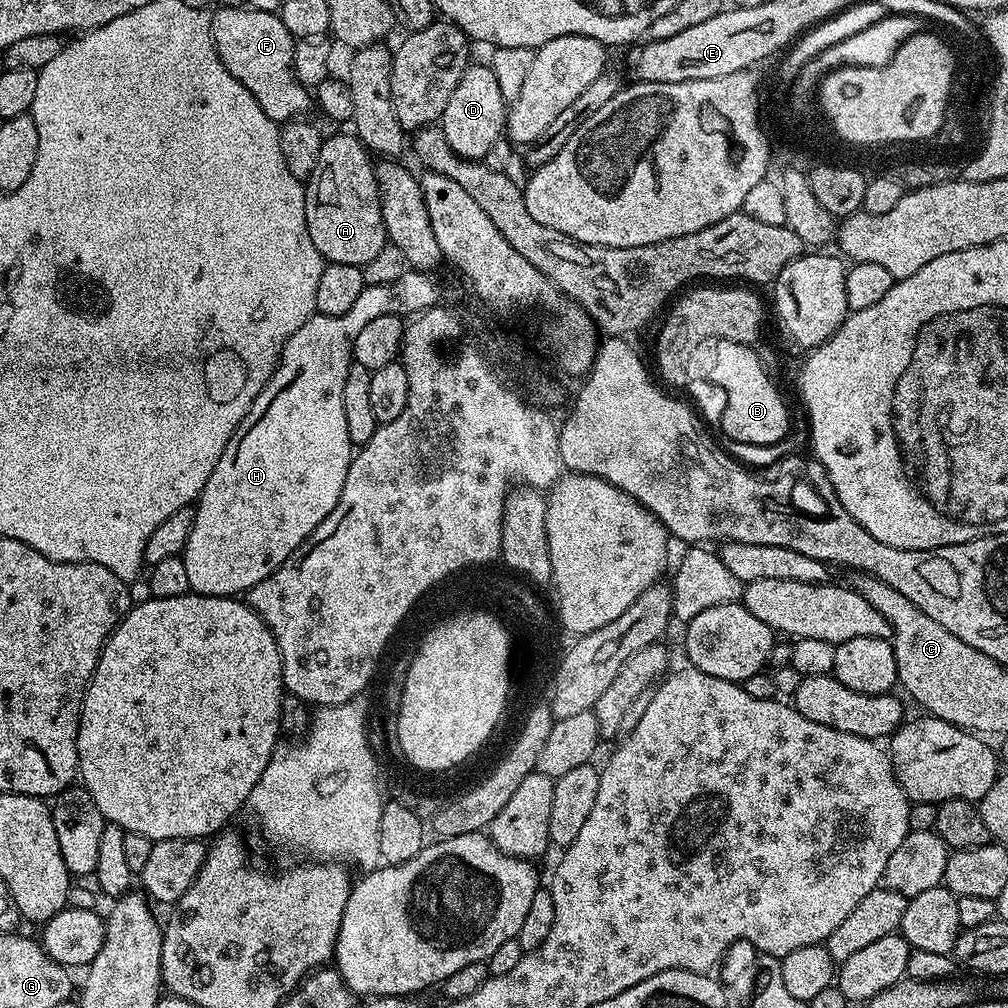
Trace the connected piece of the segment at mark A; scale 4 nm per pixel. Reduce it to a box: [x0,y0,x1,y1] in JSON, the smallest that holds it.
[304,135,386,266]

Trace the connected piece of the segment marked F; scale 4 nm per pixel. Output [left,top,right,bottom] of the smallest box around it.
[212,7,314,122]

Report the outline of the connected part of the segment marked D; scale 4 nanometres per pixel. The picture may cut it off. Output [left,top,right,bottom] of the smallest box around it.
[438,62,509,161]

